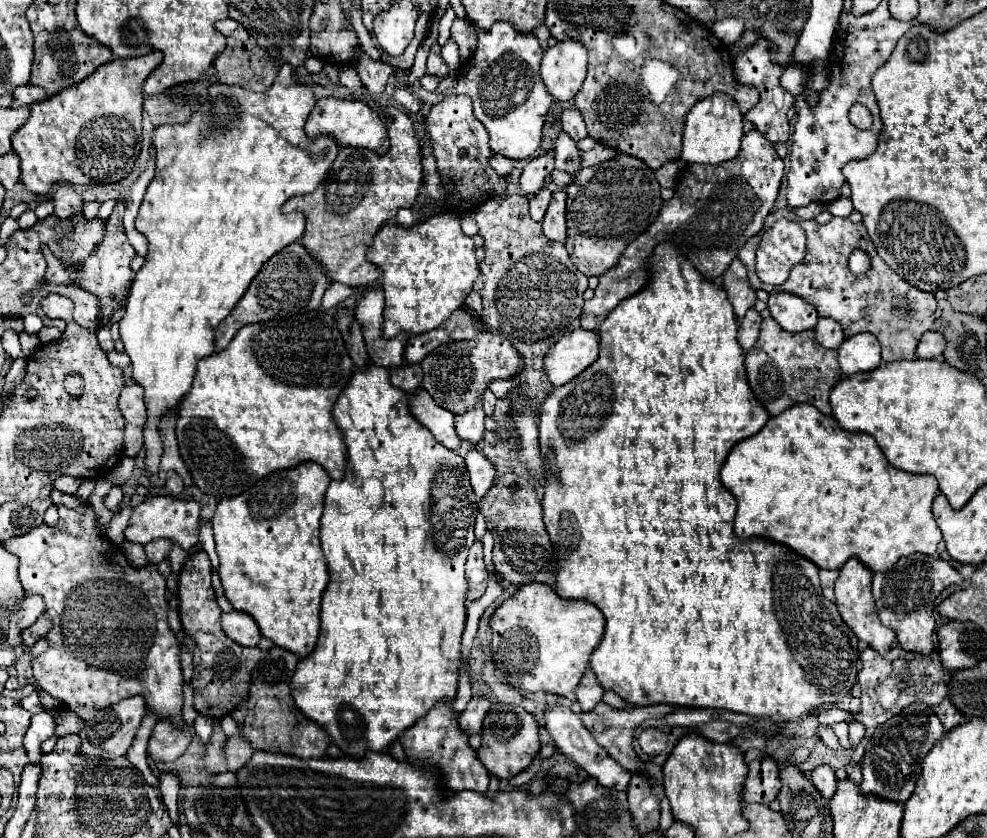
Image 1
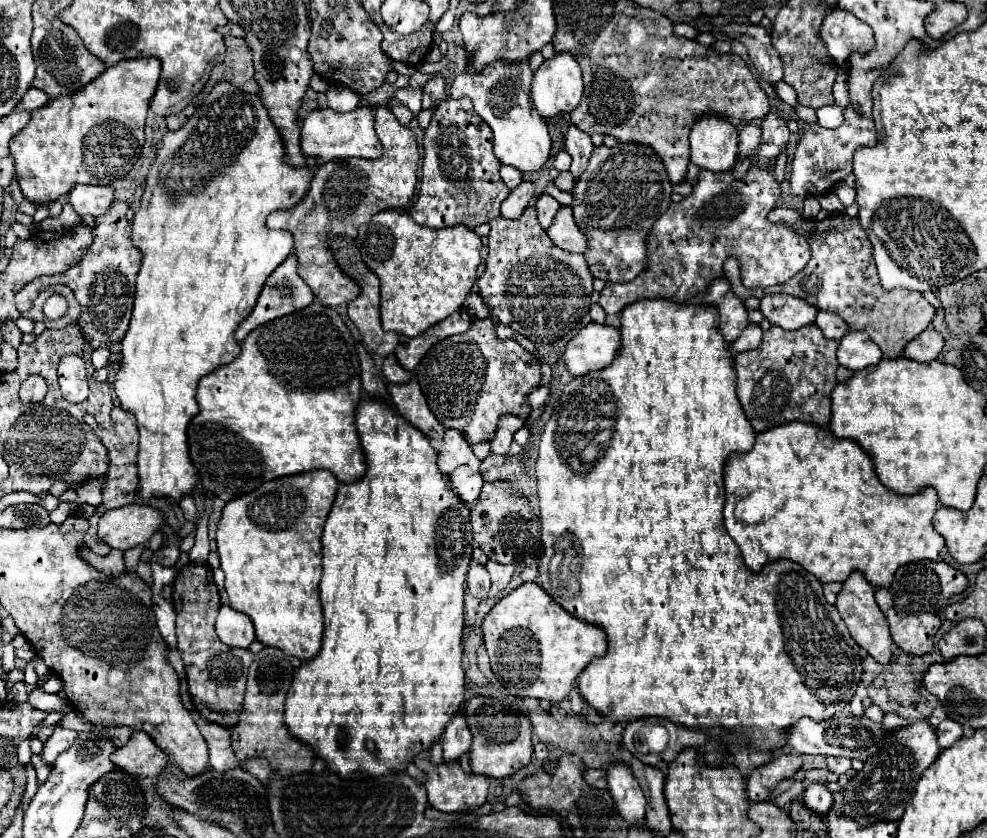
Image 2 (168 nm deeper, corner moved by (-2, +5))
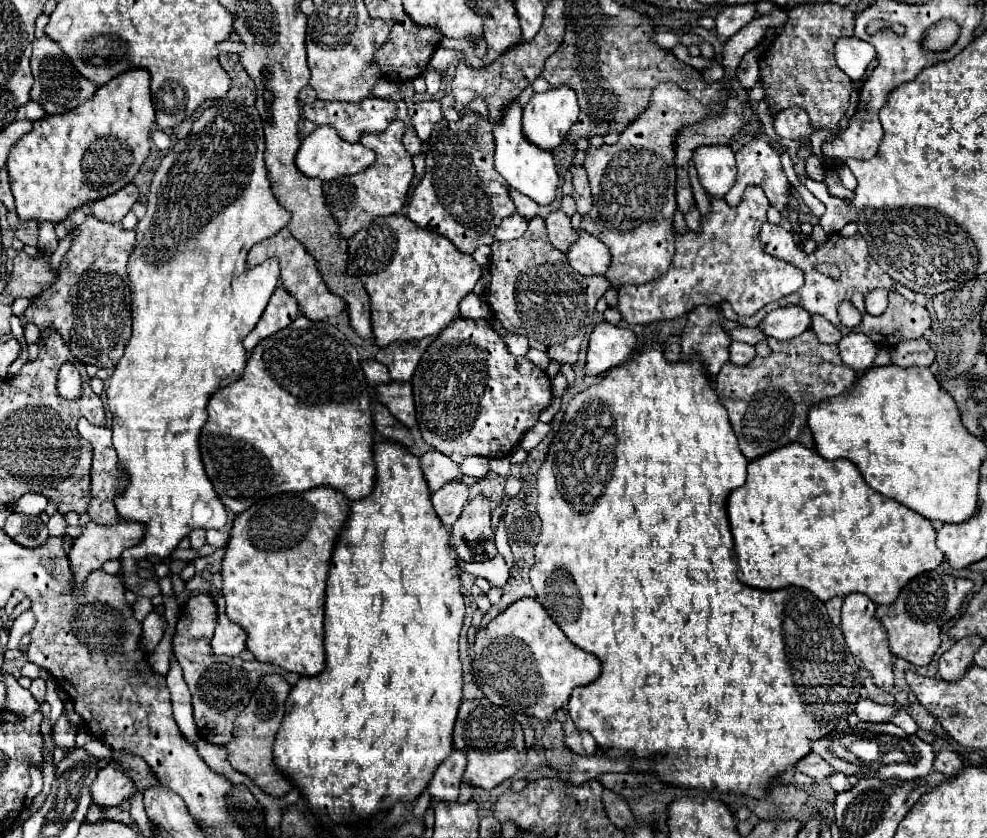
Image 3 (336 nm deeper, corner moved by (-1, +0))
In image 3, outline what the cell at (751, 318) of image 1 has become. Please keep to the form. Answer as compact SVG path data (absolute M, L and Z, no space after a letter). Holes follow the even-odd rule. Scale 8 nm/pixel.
M733 341L731 347L729 347L729 359L733 363L739 363L739 365L747 365L747 361L751 361L755 357L755 347L749 345L749 343L741 343L741 341Z

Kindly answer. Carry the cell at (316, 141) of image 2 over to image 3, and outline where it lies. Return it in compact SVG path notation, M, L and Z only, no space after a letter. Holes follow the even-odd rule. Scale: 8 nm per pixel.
M319 125L313 133L309 133L297 153L297 167L301 173L305 173L307 177L319 177L323 181L327 179L335 179L341 175L351 175L351 173L359 173L363 169L367 169L371 163L375 161L375 151L367 149L361 143L349 143L343 141L335 129L327 127L327 125Z

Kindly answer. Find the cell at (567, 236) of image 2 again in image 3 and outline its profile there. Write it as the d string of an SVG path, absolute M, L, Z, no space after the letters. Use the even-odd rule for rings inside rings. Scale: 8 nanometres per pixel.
M577 231L577 237L565 255L571 267L581 275L603 275L611 263L611 255L605 243L585 231Z

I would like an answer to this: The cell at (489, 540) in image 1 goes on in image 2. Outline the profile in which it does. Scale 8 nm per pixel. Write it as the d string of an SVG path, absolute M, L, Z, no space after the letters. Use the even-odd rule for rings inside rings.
M488 562L488 572L490 572L490 578L492 578L492 588L490 588L490 598L496 596L500 590L504 590L512 578L512 572L515 571L516 562L511 564L499 564L497 562Z

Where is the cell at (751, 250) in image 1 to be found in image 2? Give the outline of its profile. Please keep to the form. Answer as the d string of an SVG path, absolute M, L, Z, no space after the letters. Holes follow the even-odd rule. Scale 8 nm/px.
M774 208L768 214L774 222L784 222L792 226L798 234L806 236L812 258L806 264L802 272L796 274L786 284L764 288L764 290L744 290L740 282L740 268L734 258L728 258L724 262L724 276L730 282L732 294L736 298L746 300L752 294L756 298L764 298L766 294L792 294L802 300L806 300L812 306L818 306L818 310L834 312L838 314L850 330L864 330L870 334L870 338L880 346L886 358L896 358L902 354L906 344L914 340L918 334L922 334L928 324L932 324L936 310L924 300L920 292L896 288L896 290L884 290L878 280L876 264L872 260L872 244L868 242L868 236L864 228L860 226L858 218L848 218L846 214L830 214L824 220L804 220L796 210L790 208Z

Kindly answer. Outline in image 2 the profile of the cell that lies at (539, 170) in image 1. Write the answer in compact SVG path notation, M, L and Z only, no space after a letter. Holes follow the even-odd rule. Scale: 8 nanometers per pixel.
M522 182L516 190L508 194L508 198L502 202L502 216L508 220L520 218L520 214L526 210L528 202L532 200L534 184L532 182Z

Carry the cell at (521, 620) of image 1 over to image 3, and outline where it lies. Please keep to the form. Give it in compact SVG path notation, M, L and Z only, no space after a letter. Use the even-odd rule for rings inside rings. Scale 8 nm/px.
M533 597L511 603L489 621L489 625L477 633L472 652L476 683L491 703L507 705L517 713L547 721L567 703L573 687L595 681L601 671L599 659L571 645L561 627L553 623L545 607Z

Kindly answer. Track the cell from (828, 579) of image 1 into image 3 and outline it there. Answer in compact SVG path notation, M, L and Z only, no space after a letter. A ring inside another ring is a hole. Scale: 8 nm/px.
M833 597L833 599L829 599L827 603L825 603L825 607L827 607L827 611L829 611L829 617L831 617L831 621L835 623L835 625L839 625L839 621L841 621L841 617L839 617L839 611L841 611L841 597Z

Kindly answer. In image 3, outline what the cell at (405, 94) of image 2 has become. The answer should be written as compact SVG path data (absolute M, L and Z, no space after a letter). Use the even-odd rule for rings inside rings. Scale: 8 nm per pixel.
M363 99L363 103L327 103L327 101L315 101L313 105L303 107L303 115L311 119L317 125L329 125L337 129L341 139L349 143L357 143L363 133L379 133L385 131L397 117L397 105L391 99Z

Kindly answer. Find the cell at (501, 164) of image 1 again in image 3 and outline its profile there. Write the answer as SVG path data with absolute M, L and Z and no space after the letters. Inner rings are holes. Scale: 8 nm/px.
M511 189L511 191L509 191L509 195L511 195L511 199L513 199L513 203L515 203L517 211L519 211L525 219L531 219L531 217L535 217L535 215L537 215L537 203L535 203L535 201L531 201L527 195L519 193L517 189Z

